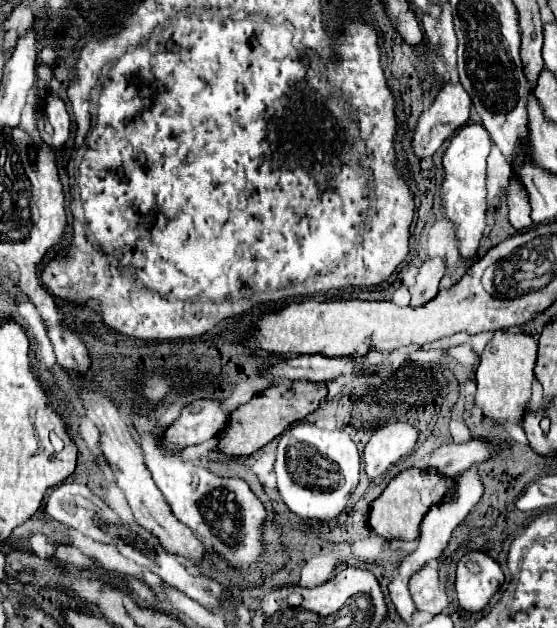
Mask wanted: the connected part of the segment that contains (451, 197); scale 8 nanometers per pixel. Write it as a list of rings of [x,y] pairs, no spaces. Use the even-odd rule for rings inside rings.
[[[478,123],[464,125],[450,141],[444,153],[442,209],[454,225],[454,237],[462,259],[472,259],[478,251],[482,231],[486,227],[486,157],[490,153],[490,135]]]

